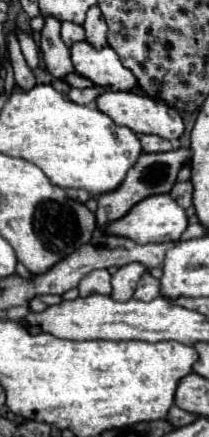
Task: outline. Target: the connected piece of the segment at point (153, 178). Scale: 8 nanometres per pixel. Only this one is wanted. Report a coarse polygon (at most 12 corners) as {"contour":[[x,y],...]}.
{"contour":[[189,150],[143,154],[123,184],[99,196],[97,224],[169,192]]}

